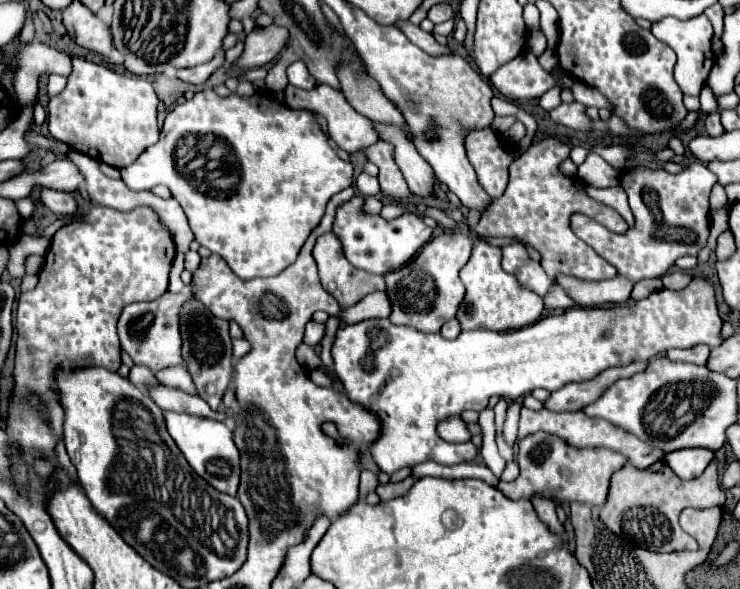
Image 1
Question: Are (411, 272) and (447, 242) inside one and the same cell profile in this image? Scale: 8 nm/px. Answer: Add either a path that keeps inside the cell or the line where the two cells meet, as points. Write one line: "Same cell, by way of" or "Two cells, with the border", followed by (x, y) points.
Same cell, by way of (429, 253)

